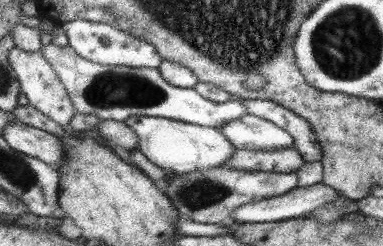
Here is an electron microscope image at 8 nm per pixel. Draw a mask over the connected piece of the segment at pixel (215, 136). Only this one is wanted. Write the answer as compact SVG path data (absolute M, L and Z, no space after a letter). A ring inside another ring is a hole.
M130 115L123 119L123 122L137 136L137 146L142 155L156 167L173 174L185 174L218 167L226 163L235 152L235 147L217 128L144 115Z

